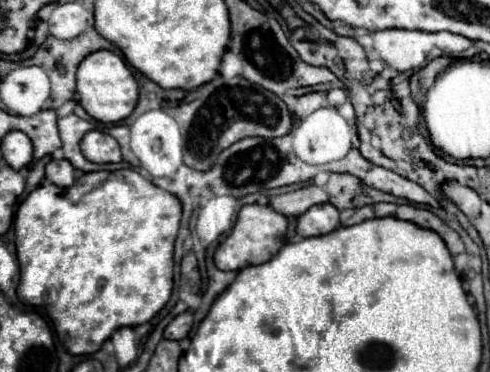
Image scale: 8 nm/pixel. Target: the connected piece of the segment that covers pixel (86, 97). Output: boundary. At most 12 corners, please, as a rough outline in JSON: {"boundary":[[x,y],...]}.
{"boundary":[[112,51],[78,65],[76,93],[102,123],[126,119],[136,79]]}

